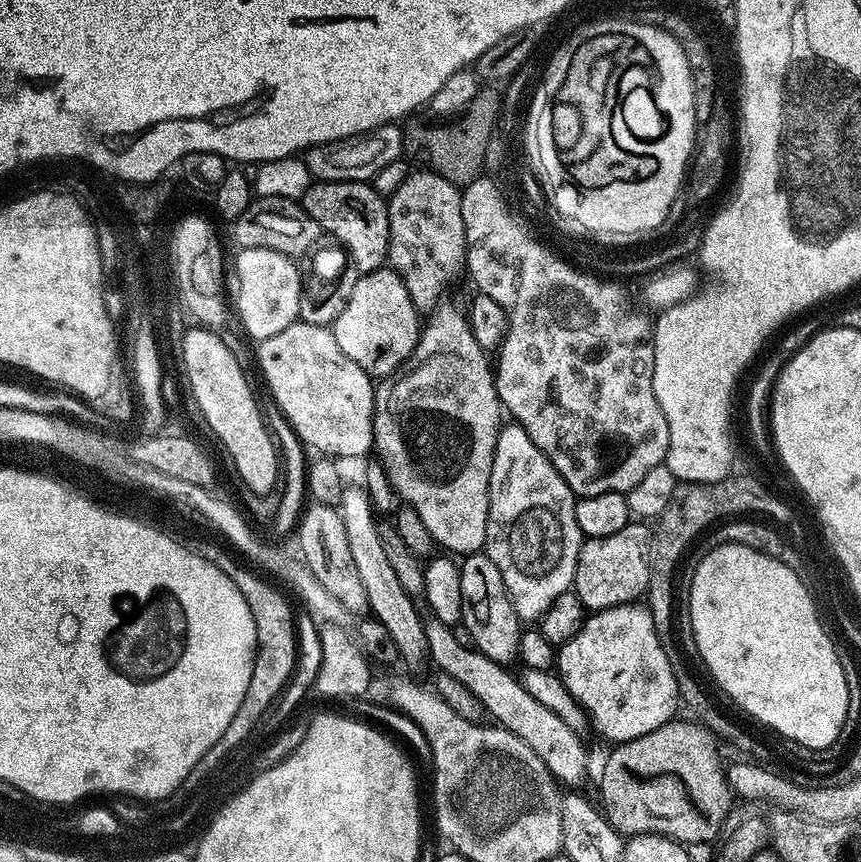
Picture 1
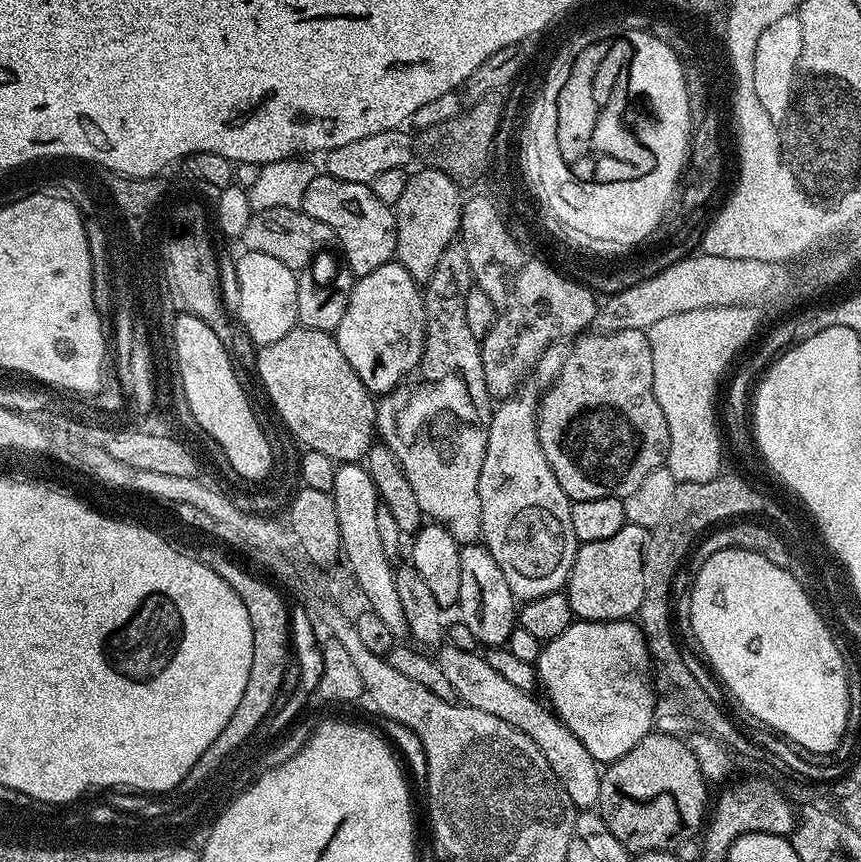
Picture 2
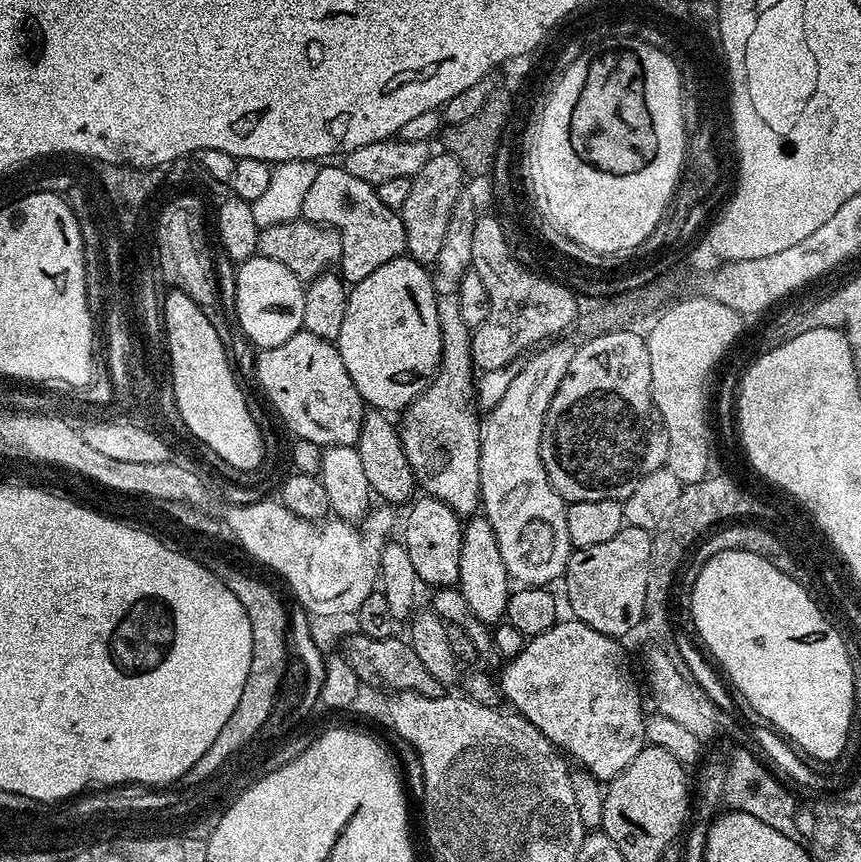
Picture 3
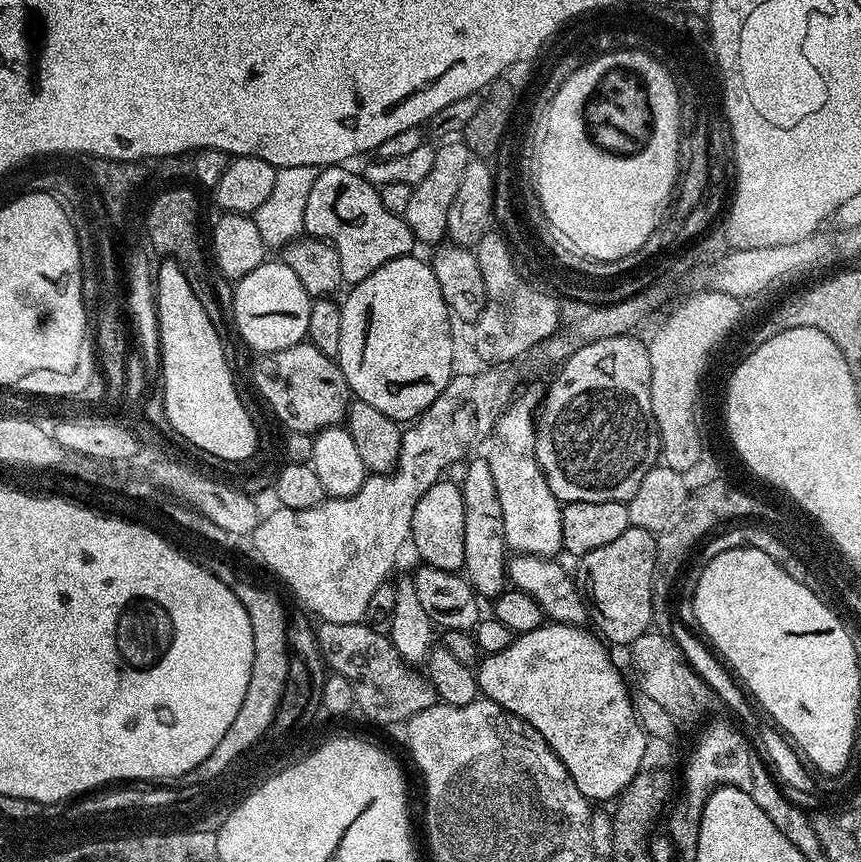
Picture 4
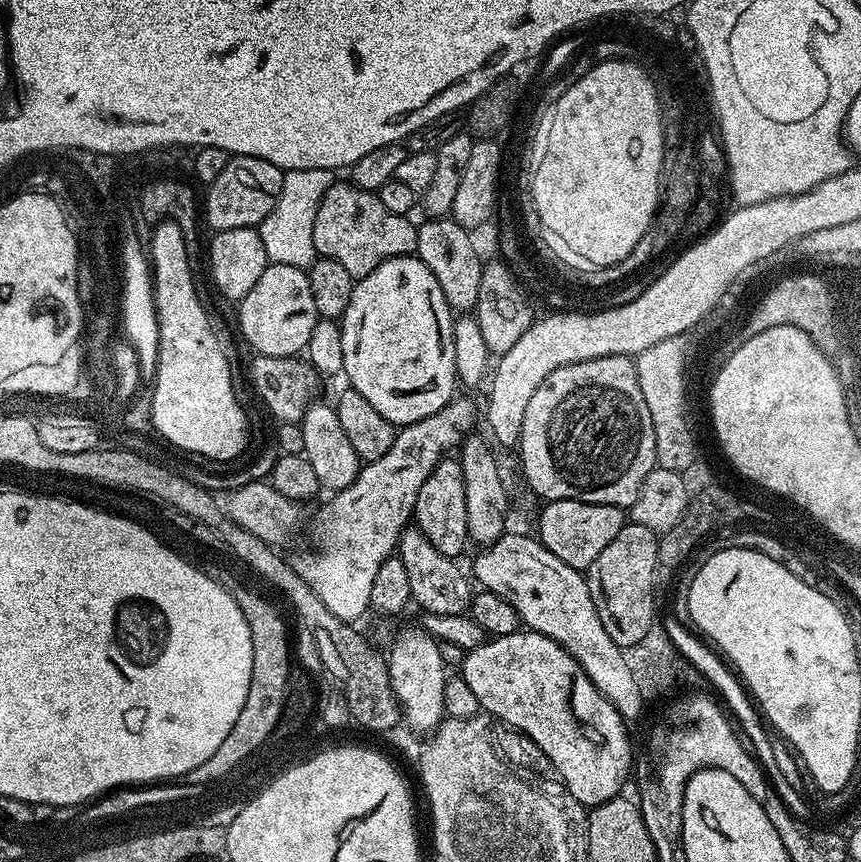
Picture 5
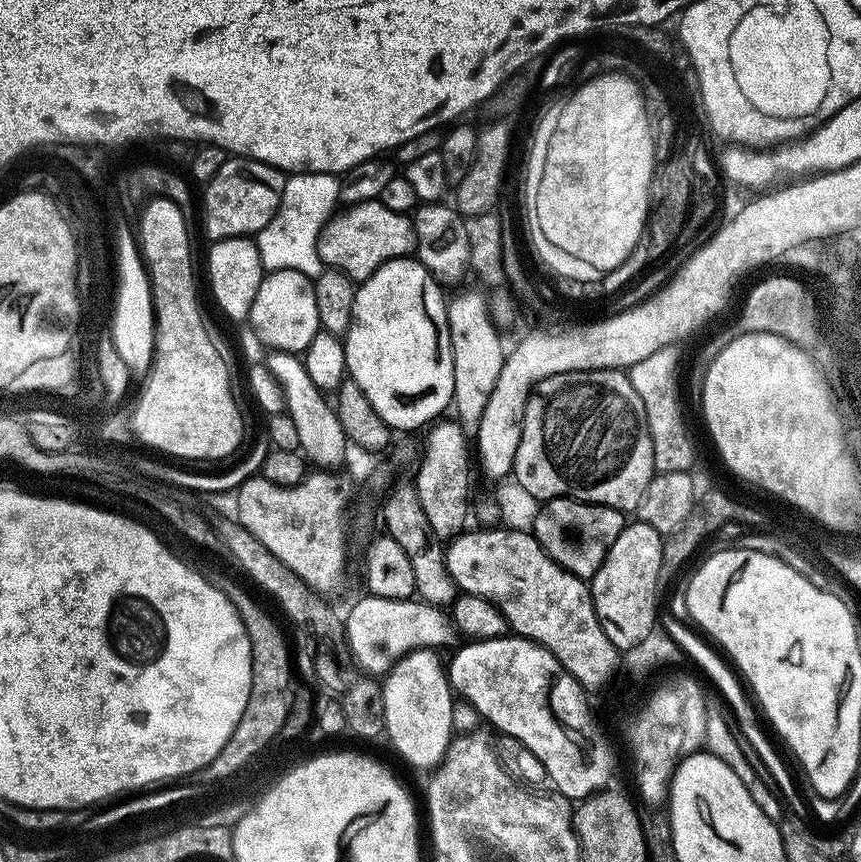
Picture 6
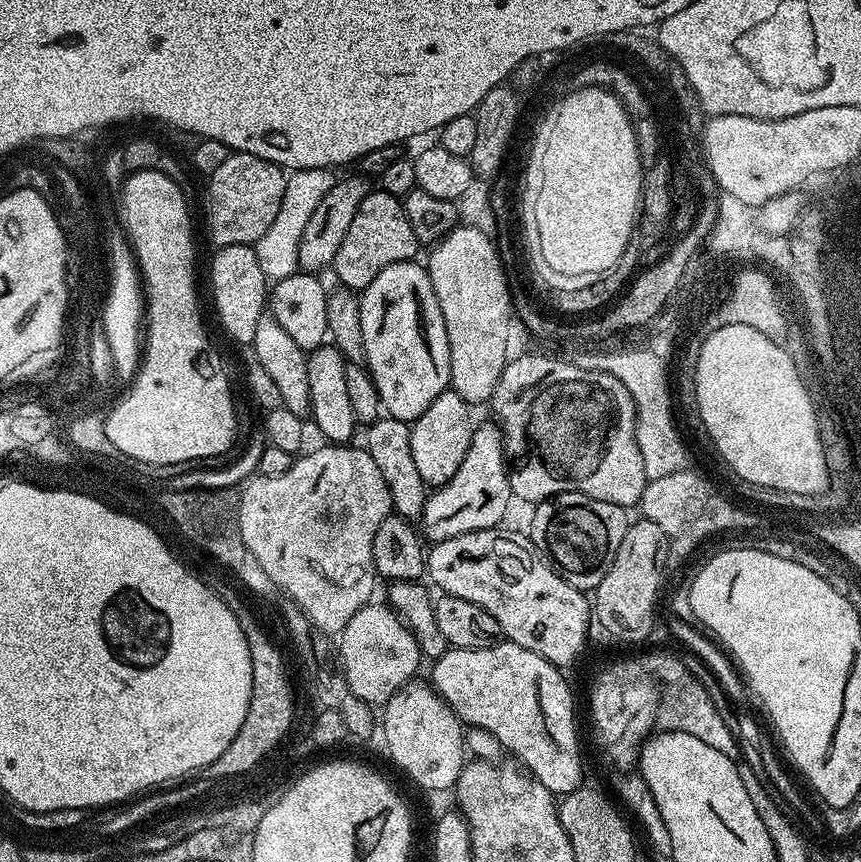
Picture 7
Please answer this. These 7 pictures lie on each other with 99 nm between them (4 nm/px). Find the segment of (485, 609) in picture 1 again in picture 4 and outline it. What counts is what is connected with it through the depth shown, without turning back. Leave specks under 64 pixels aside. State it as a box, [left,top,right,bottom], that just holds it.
[459,459,510,598]

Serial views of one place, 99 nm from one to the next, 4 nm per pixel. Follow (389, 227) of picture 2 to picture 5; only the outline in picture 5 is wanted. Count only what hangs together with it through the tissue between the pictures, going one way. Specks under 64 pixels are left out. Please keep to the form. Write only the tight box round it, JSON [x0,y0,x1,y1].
[314,182,417,282]

